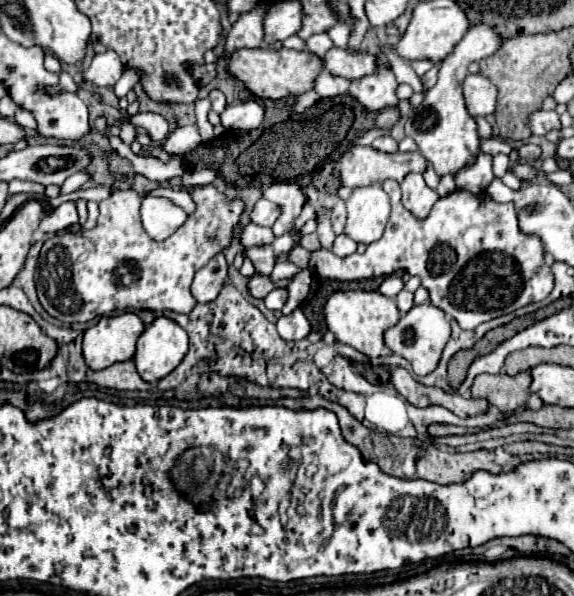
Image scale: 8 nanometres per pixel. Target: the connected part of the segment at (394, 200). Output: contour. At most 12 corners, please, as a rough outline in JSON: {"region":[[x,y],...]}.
{"region":[[395,180],[381,240],[309,270],[405,270],[465,330],[555,278],[513,204],[455,190],[417,220]]}

